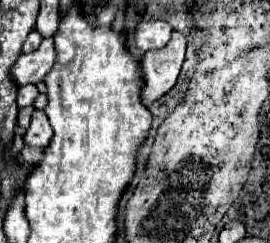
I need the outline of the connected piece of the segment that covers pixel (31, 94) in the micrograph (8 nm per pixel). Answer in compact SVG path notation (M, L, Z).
M24 85L24 87L18 87L18 99L16 99L16 103L18 103L18 107L34 105L36 97L38 97L36 85Z

